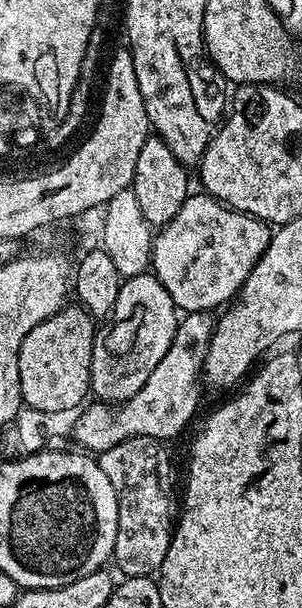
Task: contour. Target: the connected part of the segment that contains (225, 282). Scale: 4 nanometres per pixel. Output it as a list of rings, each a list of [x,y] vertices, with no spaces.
[[[188,195],[177,218],[158,229],[151,245],[150,271],[184,313],[211,312],[218,304],[234,301],[245,278],[265,254],[272,233],[262,220],[228,208],[214,196],[198,195]]]

